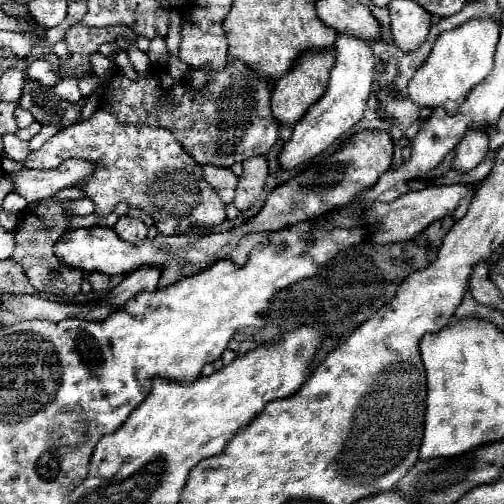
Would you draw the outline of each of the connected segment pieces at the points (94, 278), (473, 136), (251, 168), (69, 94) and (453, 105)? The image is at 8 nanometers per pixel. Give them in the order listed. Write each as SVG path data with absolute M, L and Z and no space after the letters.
M90 272L88 274L88 282L92 284L92 288L98 292L98 290L106 290L108 284L110 284L110 278L106 274L100 274L100 272Z
M468 128L464 140L456 146L456 170L472 170L476 164L484 160L488 154L488 134L480 132L480 128Z
M252 156L244 160L244 174L240 176L236 198L234 198L234 204L238 210L248 210L258 202L266 176L268 176L266 156Z
M64 78L60 80L56 86L54 86L54 92L60 100L68 100L68 102L74 102L78 104L82 100L82 94L78 90L78 80L76 78Z
M472 18L458 26L456 30L442 32L434 42L434 48L426 62L416 70L412 80L408 82L408 96L418 106L428 108L444 108L446 112L456 114L460 104L464 104L470 88L480 84L494 66L494 52L498 44L500 26L492 20L486 22L482 18Z

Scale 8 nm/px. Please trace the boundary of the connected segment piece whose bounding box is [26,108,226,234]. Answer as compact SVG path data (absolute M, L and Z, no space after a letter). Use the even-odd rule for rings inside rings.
M98 108L90 120L60 130L40 150L30 152L26 166L46 170L56 168L66 158L86 158L98 166L90 180L82 180L78 186L94 200L94 212L100 218L106 218L118 202L150 214L162 234L186 234L194 224L210 228L226 218L226 206L208 188L202 166L184 152L170 130L146 124L120 124L116 116Z

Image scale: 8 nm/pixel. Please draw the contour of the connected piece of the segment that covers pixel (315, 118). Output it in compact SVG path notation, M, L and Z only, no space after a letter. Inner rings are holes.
M338 36L334 48L336 48L336 62L330 70L330 82L324 96L314 106L310 106L304 118L294 126L292 138L284 144L284 150L280 154L280 164L286 170L296 168L298 164L322 154L346 130L356 126L366 110L366 100L370 96L374 78L374 54L370 44L352 36Z

